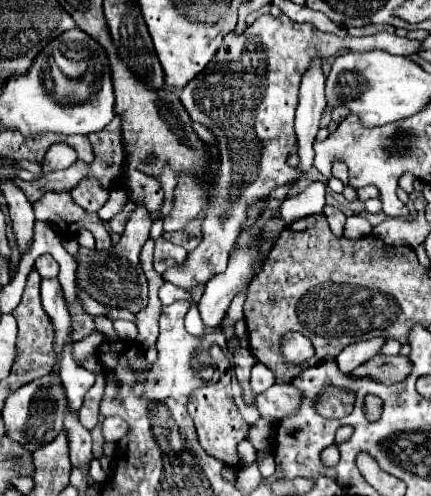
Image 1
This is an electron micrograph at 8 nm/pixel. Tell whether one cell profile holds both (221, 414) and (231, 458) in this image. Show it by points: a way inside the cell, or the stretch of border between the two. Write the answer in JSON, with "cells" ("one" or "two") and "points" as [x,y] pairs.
{"cells":"one","points":[[224,436]]}

